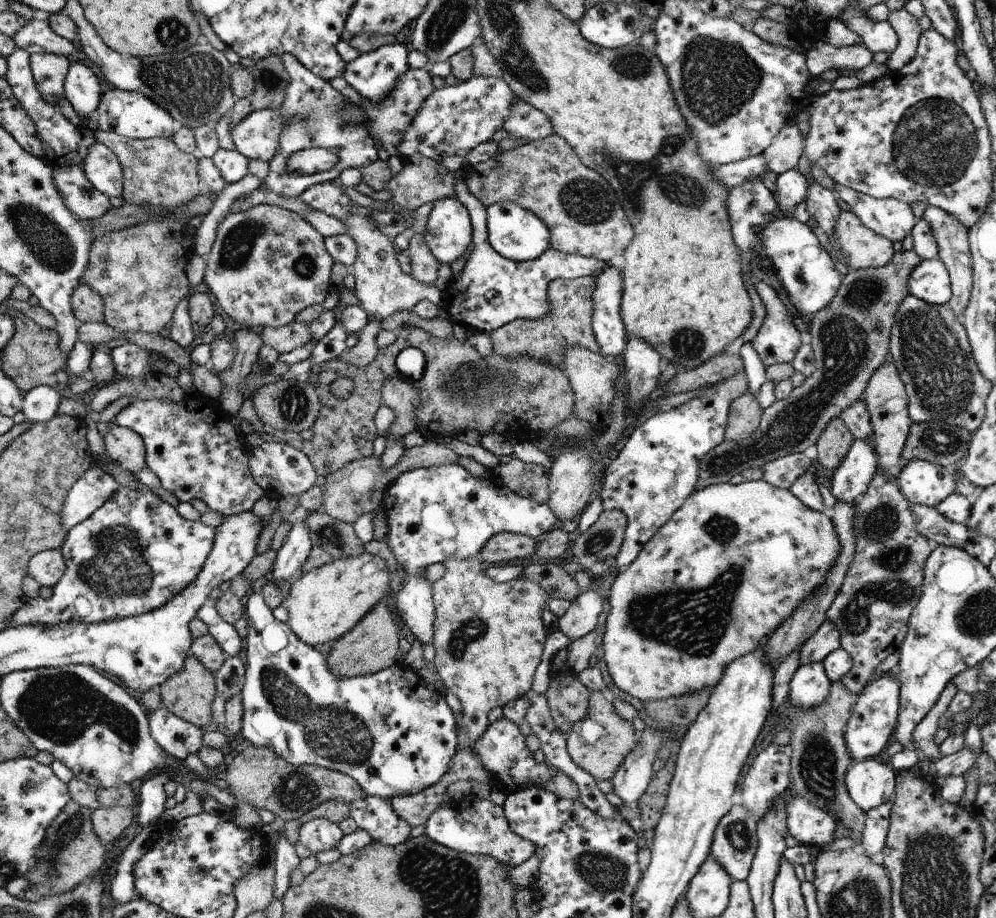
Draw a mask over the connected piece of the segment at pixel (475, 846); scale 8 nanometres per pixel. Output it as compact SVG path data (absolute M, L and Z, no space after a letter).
M470 796L456 803L447 798L430 815L425 827L425 834L442 846L461 853L493 856L499 863L510 868L521 865L535 853L535 844L510 828L504 807L495 805L490 800L477 800Z

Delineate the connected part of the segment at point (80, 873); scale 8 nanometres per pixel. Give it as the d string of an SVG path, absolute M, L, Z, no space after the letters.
M70 800L62 809L48 830L42 850L38 854L37 868L24 877L32 883L32 888L22 899L37 901L38 898L51 897L65 893L80 884L84 879L104 873L104 843L97 837L89 808Z

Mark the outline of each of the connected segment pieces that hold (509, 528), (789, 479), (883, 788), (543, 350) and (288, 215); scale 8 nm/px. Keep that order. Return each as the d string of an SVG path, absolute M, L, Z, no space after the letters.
M460 465L412 469L402 472L384 488L386 494L382 497L380 506L384 509L388 522L386 544L394 552L398 565L402 565L407 570L403 588L396 595L396 610L402 622L410 628L412 637L415 637L415 640L424 647L433 642L433 624L436 618L431 591L432 583L423 576L423 570L428 565L441 563L451 556L476 558L488 539L499 532L523 534L536 540L558 521L546 503L538 504L516 494L500 482L492 469L489 471L492 478L481 480L481 477L474 477Z
M792 453L764 464L762 480L773 487L789 489L801 474L812 469L804 453Z
M879 757L856 761L845 774L849 795L866 813L894 798L896 781L896 772Z
M583 275L575 279L554 279L550 282L547 297L551 311L541 319L516 319L490 333L493 350L507 357L529 357L552 363L562 368L563 352L570 345L580 345L599 352L600 345L593 333L593 288L595 278Z
M261 203L252 206L245 211L228 213L217 227L216 238L212 245L211 252L205 257L207 265L203 282L208 284L210 292L214 294L218 304L220 304L222 312L228 314L232 320L236 320L236 322L242 324L243 328L256 330L258 332L264 327L280 329L294 321L296 314L302 312L306 306L312 306L312 304L320 305L324 300L326 300L328 290L330 290L330 274L332 274L332 265L336 263L336 260L334 260L333 255L329 253L327 248L324 248L324 241L325 238L322 238L322 234L320 234L316 228L312 228L312 225L304 220L300 215L277 205Z

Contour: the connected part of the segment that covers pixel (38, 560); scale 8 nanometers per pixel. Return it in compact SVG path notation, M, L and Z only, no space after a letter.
M60 549L42 551L30 561L29 576L40 582L41 586L52 588L65 574L65 557Z

